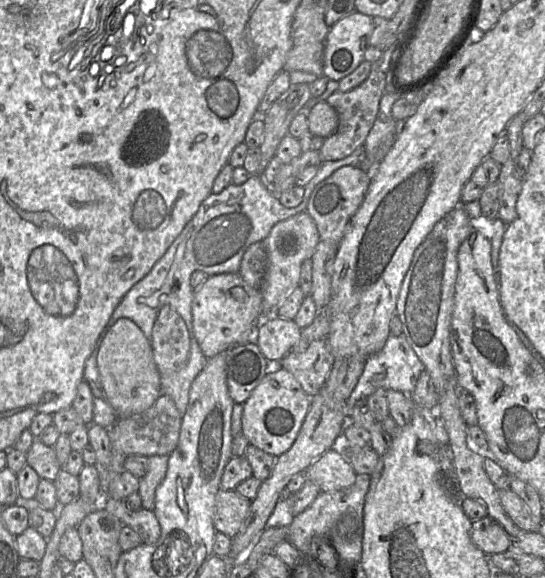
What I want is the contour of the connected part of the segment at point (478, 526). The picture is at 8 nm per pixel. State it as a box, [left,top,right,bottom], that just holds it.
[471,517,511,557]

